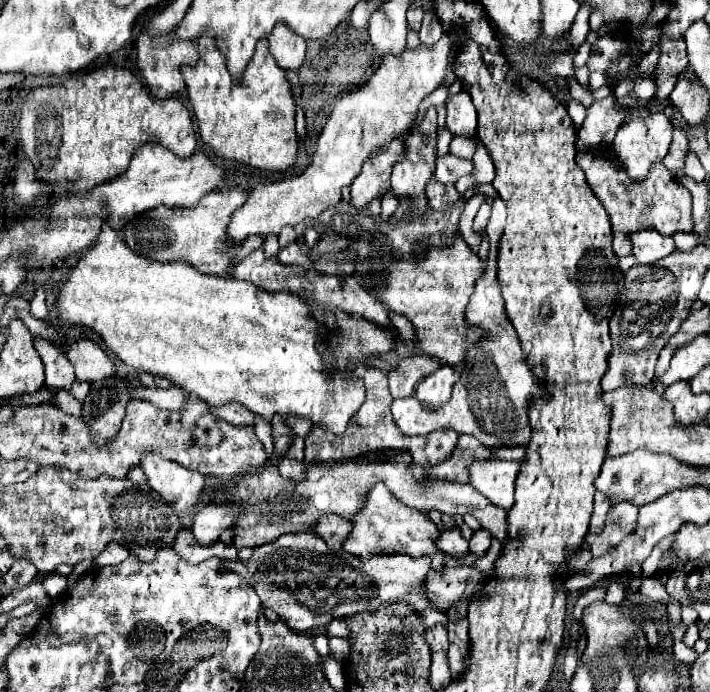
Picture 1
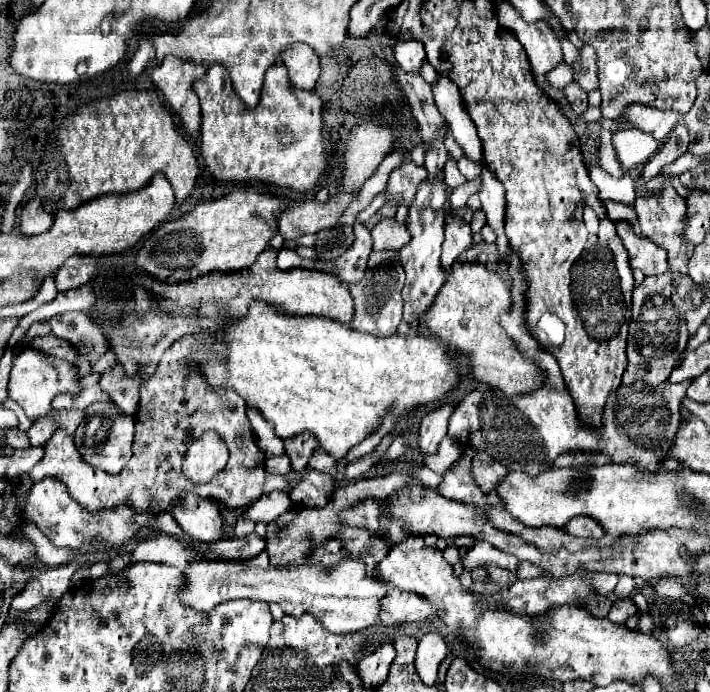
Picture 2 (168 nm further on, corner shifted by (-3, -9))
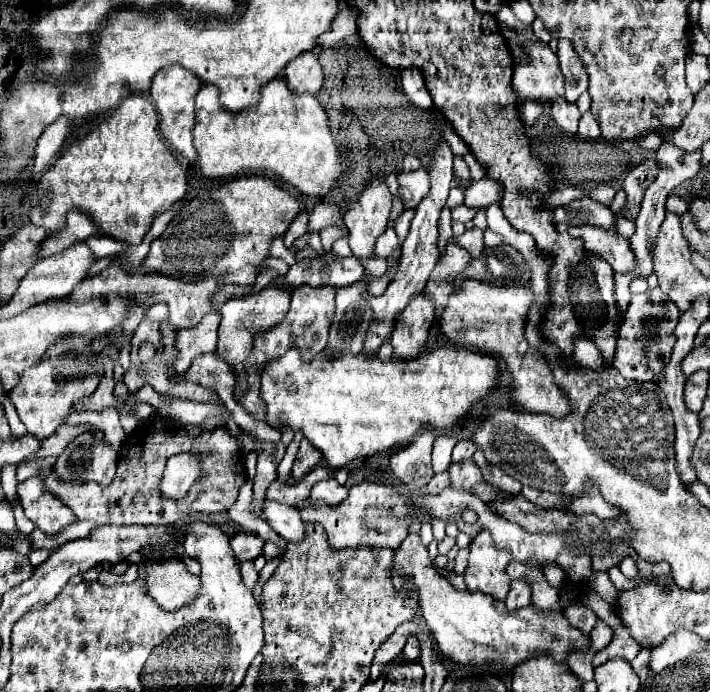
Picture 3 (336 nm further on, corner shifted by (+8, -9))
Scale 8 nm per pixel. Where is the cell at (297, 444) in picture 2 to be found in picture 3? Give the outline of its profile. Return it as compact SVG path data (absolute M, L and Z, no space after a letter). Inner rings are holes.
M303 439L299 445L299 453L295 457L295 463L291 467L291 477L295 481L299 481L305 473L309 473L315 465L319 465L319 461L321 461L321 451L317 451L309 441Z

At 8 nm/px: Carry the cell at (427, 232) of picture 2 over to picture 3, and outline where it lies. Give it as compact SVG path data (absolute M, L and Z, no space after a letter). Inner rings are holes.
M425 289L409 301L403 313L397 317L397 325L391 333L393 357L395 359L413 359L427 343L429 327L435 319L435 303L433 297Z

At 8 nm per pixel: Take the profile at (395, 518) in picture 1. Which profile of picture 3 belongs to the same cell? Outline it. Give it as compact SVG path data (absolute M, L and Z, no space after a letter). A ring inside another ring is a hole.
M409 533L393 553L391 581L395 589L401 589L403 593L417 589L423 619L433 633L439 651L457 665L497 665L503 671L513 671L517 665L537 655L553 657L553 661L565 665L569 655L591 651L591 637L573 627L563 613L541 611L535 607L509 611L503 601L497 601L487 593L457 591L433 565L418 534ZM415 547L419 551L415 551Z

